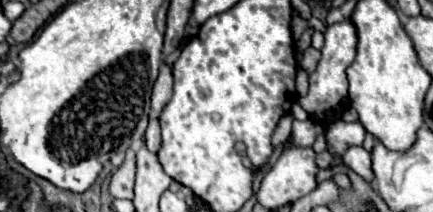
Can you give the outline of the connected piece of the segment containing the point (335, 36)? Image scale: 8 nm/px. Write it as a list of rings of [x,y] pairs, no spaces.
[[[344,20],[340,24],[332,24],[324,32],[324,46],[322,46],[322,58],[318,62],[318,68],[310,74],[310,90],[304,98],[300,98],[302,108],[308,112],[308,116],[324,126],[340,120],[344,108],[348,106],[348,82],[346,82],[346,68],[350,62],[354,62],[356,54],[356,30],[350,20]]]

